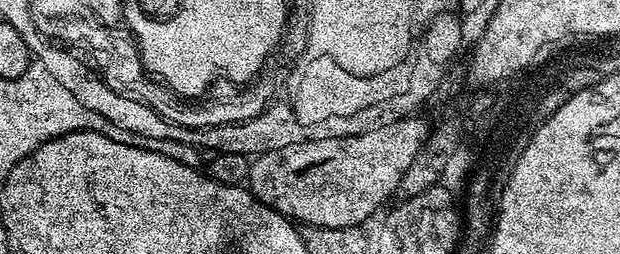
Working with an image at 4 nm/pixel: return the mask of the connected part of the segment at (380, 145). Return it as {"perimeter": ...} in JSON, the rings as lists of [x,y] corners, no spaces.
{"perimeter":[[[422,117],[398,119],[392,125],[384,125],[358,136],[297,143],[253,156],[249,160],[248,190],[264,205],[299,224],[311,223],[317,227],[357,227],[365,224],[369,215],[376,214],[378,210],[381,212],[387,206],[385,203],[395,198],[404,173],[408,173],[408,165],[412,165],[412,157],[416,157],[426,141],[428,126],[425,121]]]}

